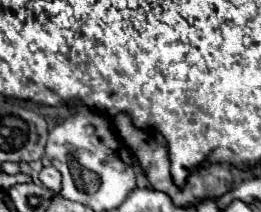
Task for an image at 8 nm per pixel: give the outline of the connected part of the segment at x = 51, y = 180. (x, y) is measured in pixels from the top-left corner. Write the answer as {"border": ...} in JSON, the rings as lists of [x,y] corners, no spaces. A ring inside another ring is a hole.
{"border":[[[44,167],[44,169],[38,173],[38,179],[42,181],[44,187],[52,189],[54,193],[60,191],[60,173],[58,173],[54,167]]]}

